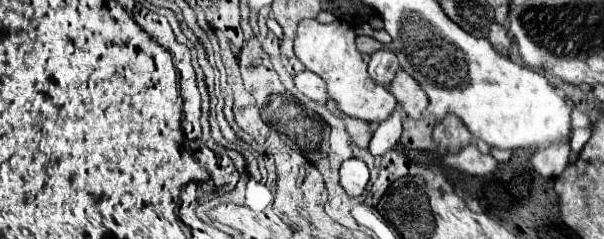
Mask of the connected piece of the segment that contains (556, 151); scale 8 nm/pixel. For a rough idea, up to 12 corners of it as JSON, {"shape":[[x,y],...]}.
{"shape":[[570,143],[532,155],[532,167],[554,179],[568,165]]}

